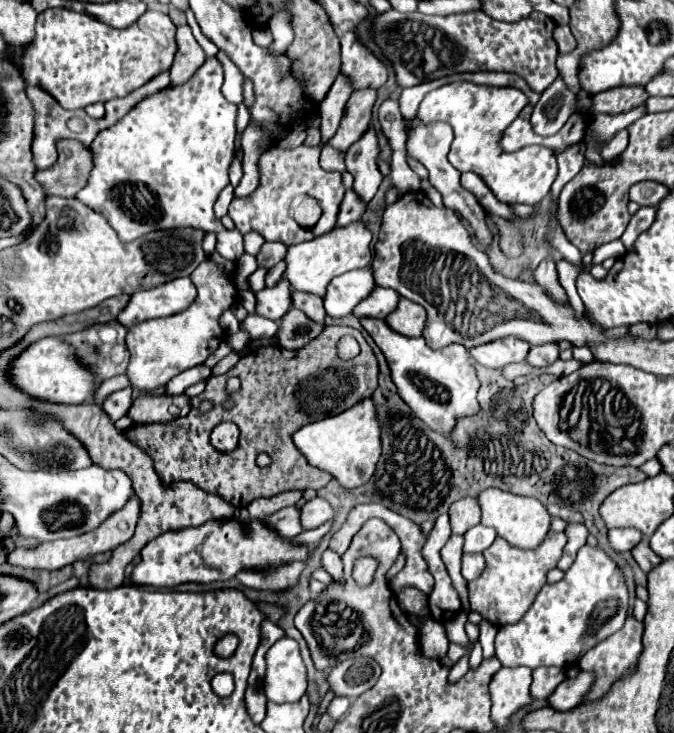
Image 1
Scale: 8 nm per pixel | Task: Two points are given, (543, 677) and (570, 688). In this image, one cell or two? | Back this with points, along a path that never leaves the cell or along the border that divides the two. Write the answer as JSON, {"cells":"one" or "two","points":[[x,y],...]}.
{"cells":"two","points":[[547,701],[552,696],[552,693],[554,693],[554,691],[560,686],[560,683],[562,683],[562,681],[564,681],[564,679],[567,678]]}

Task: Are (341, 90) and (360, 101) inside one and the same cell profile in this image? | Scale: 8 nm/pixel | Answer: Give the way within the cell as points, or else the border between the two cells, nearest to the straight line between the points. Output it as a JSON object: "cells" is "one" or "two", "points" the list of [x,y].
{"cells":"two","points":[[327,144],[340,126],[345,106],[348,99],[352,96],[353,90]]}

